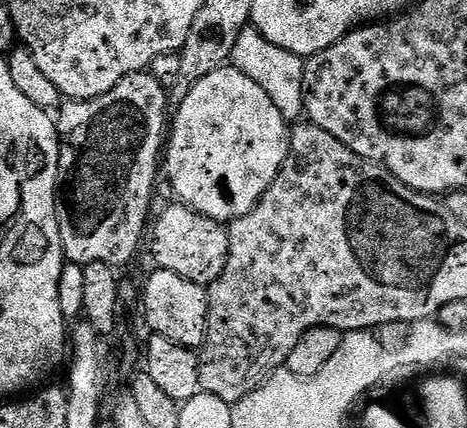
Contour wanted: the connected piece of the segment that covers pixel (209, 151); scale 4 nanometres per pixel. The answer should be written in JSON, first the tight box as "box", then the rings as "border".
{"box":[165,66,289,221],"border":[[[222,66],[212,70],[207,77],[201,78],[189,90],[189,98],[184,98],[184,102],[185,106],[177,106],[181,110],[181,114],[173,114],[173,119],[177,121],[177,128],[169,128],[169,139],[173,141],[173,146],[165,146],[165,155],[185,156],[185,198],[187,198],[187,203],[190,200],[213,200],[213,210],[215,210],[215,200],[219,200],[219,221],[236,220],[238,216],[243,216],[255,208],[258,200],[267,193],[267,187],[277,178],[287,157],[289,121],[283,117],[281,110],[277,110],[273,98],[269,98],[269,94],[265,94],[265,90],[261,90],[261,86],[257,86],[257,82],[253,82],[253,78],[249,78],[240,68],[234,66]]]}

